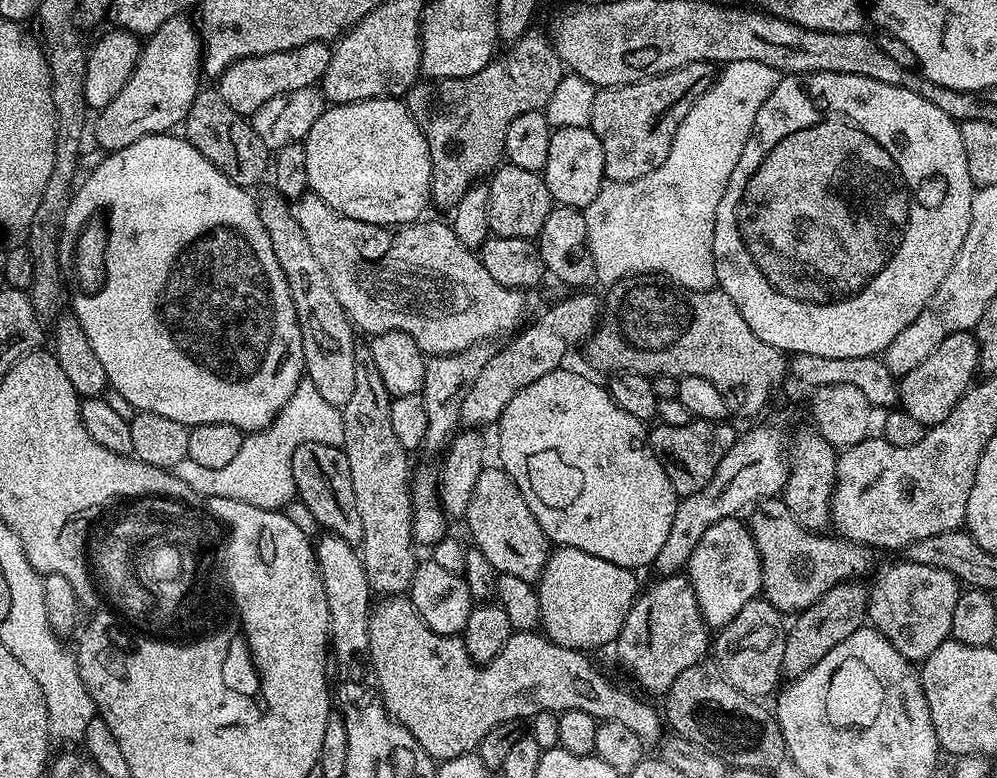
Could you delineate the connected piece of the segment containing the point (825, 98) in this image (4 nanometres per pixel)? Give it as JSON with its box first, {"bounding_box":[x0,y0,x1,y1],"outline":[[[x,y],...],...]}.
{"bounding_box":[714,72,974,358],"outline":[[[801,72],[788,74],[780,81],[780,85],[766,98],[762,110],[758,110],[758,118],[754,122],[754,130],[742,150],[742,158],[738,158],[738,166],[734,166],[734,174],[730,174],[726,190],[722,194],[722,202],[718,202],[716,211],[716,225],[714,226],[714,266],[716,267],[716,282],[719,291],[730,294],[734,306],[746,318],[746,326],[762,338],[770,346],[785,354],[818,354],[818,358],[862,358],[883,354],[890,342],[906,330],[922,314],[926,302],[934,298],[934,290],[942,286],[942,278],[950,274],[950,266],[954,266],[954,258],[958,258],[958,250],[962,250],[962,242],[966,242],[966,230],[970,230],[970,206],[974,185],[970,178],[970,170],[966,166],[966,150],[962,146],[962,134],[957,121],[950,119],[934,102],[926,102],[922,94],[914,94],[914,90],[906,90],[902,86],[886,86],[886,82],[874,82],[874,78],[862,78],[858,74],[834,74],[833,72]]]}

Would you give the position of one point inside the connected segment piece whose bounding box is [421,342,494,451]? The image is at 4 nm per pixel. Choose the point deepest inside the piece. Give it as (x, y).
(448, 378)

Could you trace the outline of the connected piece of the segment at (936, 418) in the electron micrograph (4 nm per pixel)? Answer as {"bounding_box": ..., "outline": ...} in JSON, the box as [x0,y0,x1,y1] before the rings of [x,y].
{"bounding_box":[898,332,980,426],"outline":[[[955,332],[938,345],[910,374],[899,377],[898,404],[910,418],[925,426],[940,424],[958,406],[958,402],[972,387],[980,372],[980,351],[972,332]]]}

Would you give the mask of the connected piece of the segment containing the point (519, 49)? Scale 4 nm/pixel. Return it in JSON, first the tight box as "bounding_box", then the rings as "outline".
{"bounding_box":[406,31,566,210],"outline":[[[529,31],[509,48],[512,49],[505,56],[497,55],[478,74],[424,82],[428,84],[417,82],[406,93],[408,112],[422,130],[430,150],[433,205],[445,210],[455,208],[462,194],[472,188],[479,172],[495,169],[504,156],[510,122],[518,114],[547,109],[554,90],[558,90],[558,82],[566,75],[547,35]]]}

